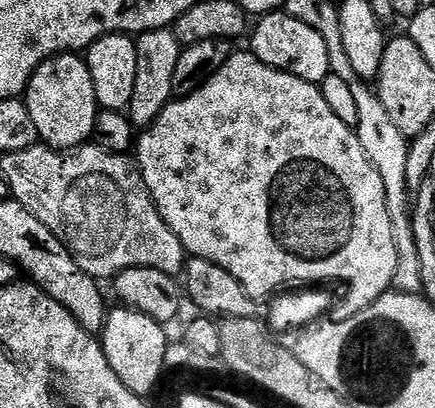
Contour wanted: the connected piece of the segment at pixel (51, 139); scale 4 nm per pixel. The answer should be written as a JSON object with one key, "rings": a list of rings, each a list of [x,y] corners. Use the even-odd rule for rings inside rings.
{"rings":[[[80,53],[56,54],[39,64],[23,101],[27,104],[27,112],[31,112],[31,120],[35,120],[38,139],[52,150],[72,152],[92,139],[99,107],[89,65]]]}

